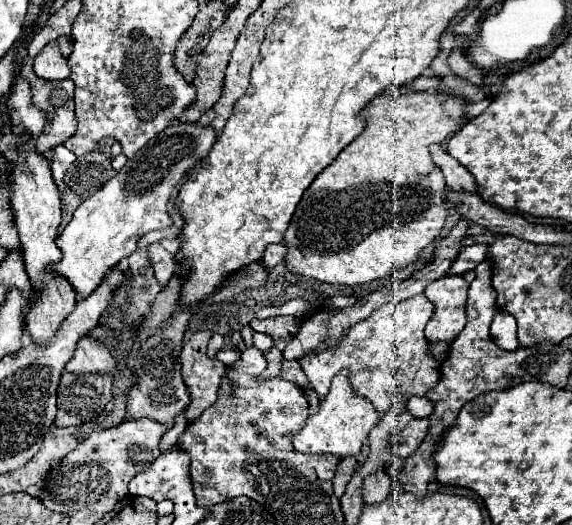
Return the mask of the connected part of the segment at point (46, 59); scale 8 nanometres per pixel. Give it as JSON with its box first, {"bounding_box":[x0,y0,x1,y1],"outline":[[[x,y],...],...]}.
{"bounding_box":[33,41,69,79],"outline":[[[51,41],[45,45],[45,49],[35,57],[33,63],[33,71],[43,77],[43,79],[67,79],[69,77],[69,67],[67,67],[67,59],[61,55],[57,41]]]}

